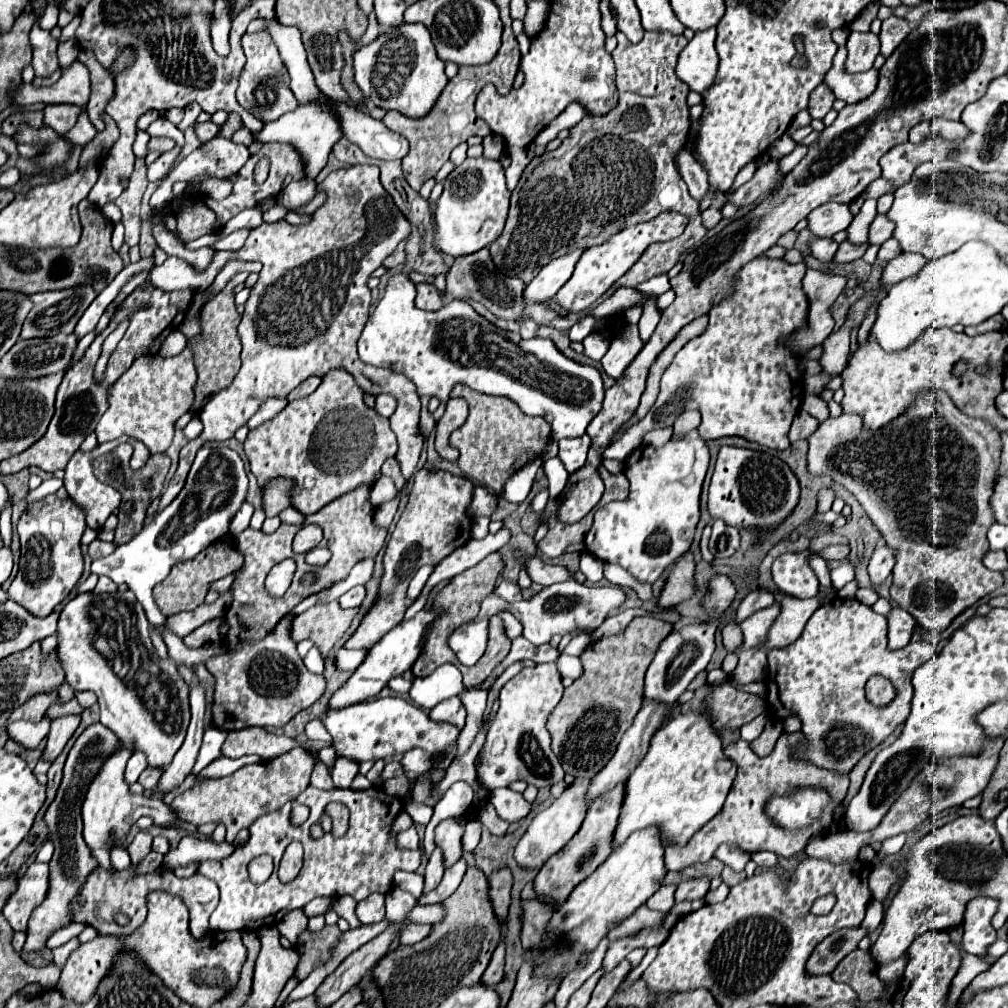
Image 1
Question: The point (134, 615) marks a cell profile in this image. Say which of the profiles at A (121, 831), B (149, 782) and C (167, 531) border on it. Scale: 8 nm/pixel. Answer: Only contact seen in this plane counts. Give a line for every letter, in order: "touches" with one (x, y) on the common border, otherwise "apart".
A: touches (127, 746)
B: touches (154, 768)
C: touches (140, 604)

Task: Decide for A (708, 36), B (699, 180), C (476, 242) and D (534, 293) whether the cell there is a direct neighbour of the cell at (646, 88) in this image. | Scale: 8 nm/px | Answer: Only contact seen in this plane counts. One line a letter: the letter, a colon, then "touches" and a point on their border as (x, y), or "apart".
A: touches (676, 67)
B: touches (682, 177)
C: touches (505, 220)
D: touches (553, 259)

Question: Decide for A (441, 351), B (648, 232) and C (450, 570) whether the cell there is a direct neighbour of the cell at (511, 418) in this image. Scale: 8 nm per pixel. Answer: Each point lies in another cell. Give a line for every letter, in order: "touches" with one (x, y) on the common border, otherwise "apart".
A: touches (508, 398)
B: apart
C: apart

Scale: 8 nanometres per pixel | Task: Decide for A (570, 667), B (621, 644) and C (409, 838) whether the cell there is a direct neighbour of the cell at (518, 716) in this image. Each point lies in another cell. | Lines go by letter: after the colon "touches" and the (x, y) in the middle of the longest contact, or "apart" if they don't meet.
A: touches (557, 669)
B: touches (550, 735)
C: apart

